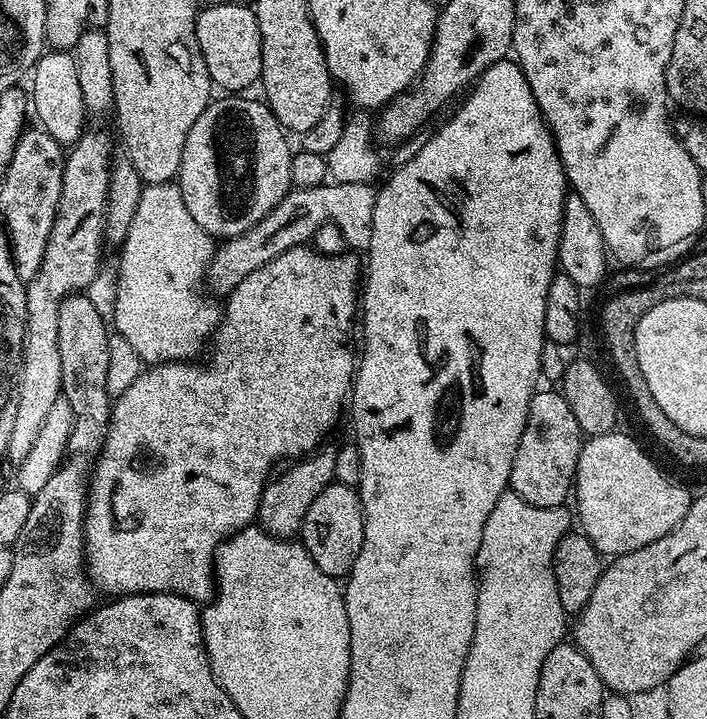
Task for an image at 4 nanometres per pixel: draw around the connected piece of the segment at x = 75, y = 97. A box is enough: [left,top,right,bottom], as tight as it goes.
[30,51,86,146]

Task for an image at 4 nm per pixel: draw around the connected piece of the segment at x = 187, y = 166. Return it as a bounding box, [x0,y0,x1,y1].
[178,94,294,238]

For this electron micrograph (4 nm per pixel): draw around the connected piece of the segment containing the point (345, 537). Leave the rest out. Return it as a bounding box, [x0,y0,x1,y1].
[298,484,364,577]

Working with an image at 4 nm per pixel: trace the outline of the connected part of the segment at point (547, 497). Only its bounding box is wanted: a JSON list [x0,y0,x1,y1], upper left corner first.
[508,390,582,508]

